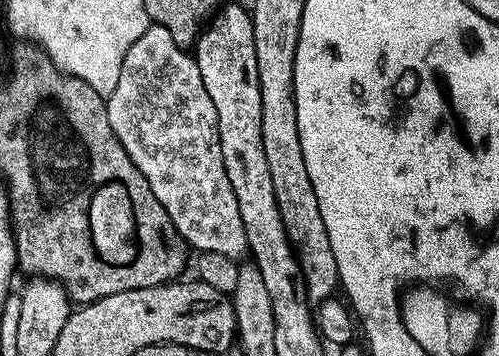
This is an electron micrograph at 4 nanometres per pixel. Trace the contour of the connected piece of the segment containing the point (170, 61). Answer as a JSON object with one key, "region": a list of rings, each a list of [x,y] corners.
{"region":[[[149,24],[146,32],[134,40],[130,52],[126,52],[126,60],[122,60],[118,88],[114,88],[106,101],[114,136],[118,136],[126,156],[130,156],[138,172],[146,176],[146,184],[150,184],[158,204],[166,208],[170,220],[174,220],[174,228],[178,228],[185,242],[195,251],[207,252],[222,248],[216,230],[228,228],[238,238],[241,214],[222,160],[218,112],[214,112],[214,100],[210,100],[210,92],[206,92],[202,84],[202,72],[195,57],[180,45],[177,35],[169,27]]]}

